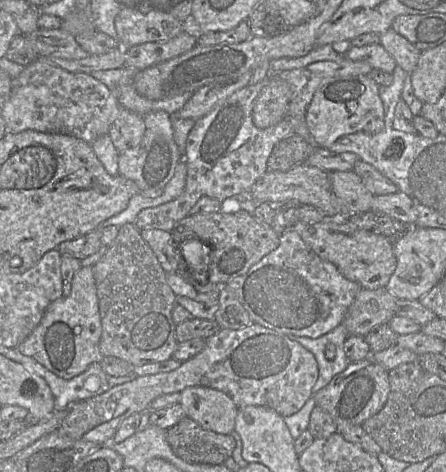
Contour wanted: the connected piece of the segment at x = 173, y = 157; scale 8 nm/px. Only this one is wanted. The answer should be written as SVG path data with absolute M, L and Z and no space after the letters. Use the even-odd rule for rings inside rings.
M152 111L143 116L145 132L141 142L134 148L119 153L118 173L132 180L141 191L150 188L161 188L173 177L176 166L183 161L173 136L171 115L165 111Z

